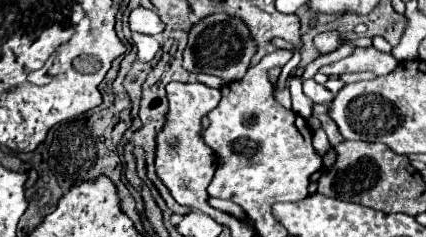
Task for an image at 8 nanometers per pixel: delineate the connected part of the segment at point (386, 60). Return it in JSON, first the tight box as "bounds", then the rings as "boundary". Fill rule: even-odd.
{"bounds":[319,47,397,75],"boundary":[[[357,47],[351,57],[325,65],[319,69],[319,73],[343,75],[343,73],[353,73],[353,71],[371,71],[375,75],[387,75],[395,71],[395,67],[397,67],[397,59],[391,53],[381,53],[375,47],[367,47],[367,49]]]}

